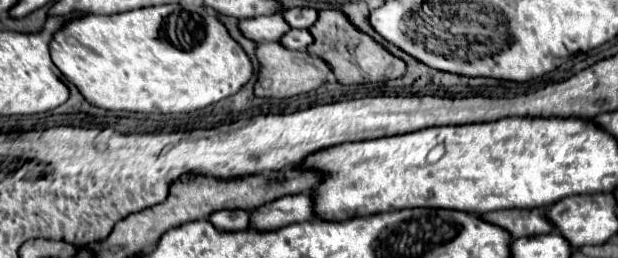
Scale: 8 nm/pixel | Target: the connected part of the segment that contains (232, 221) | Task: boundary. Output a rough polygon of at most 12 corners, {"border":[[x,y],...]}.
{"border":[[221,210],[209,222],[223,232],[247,230],[249,212]]}

